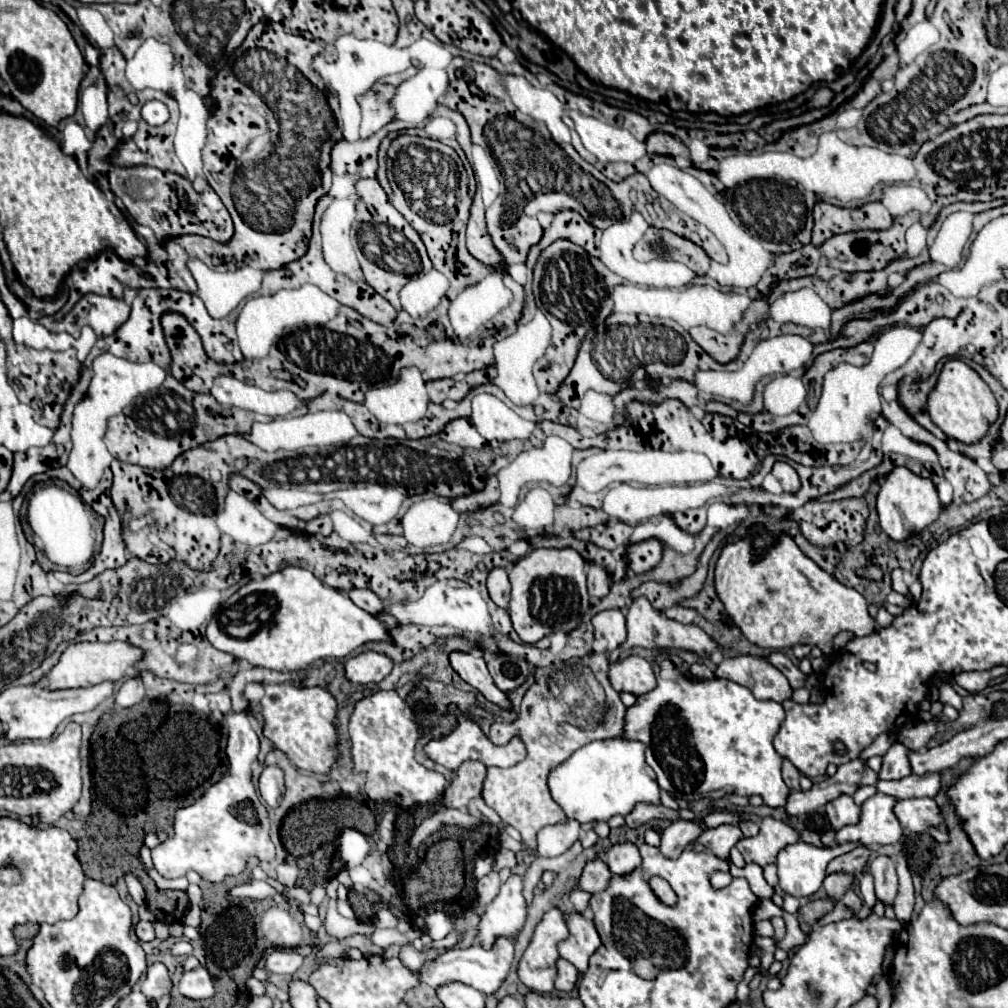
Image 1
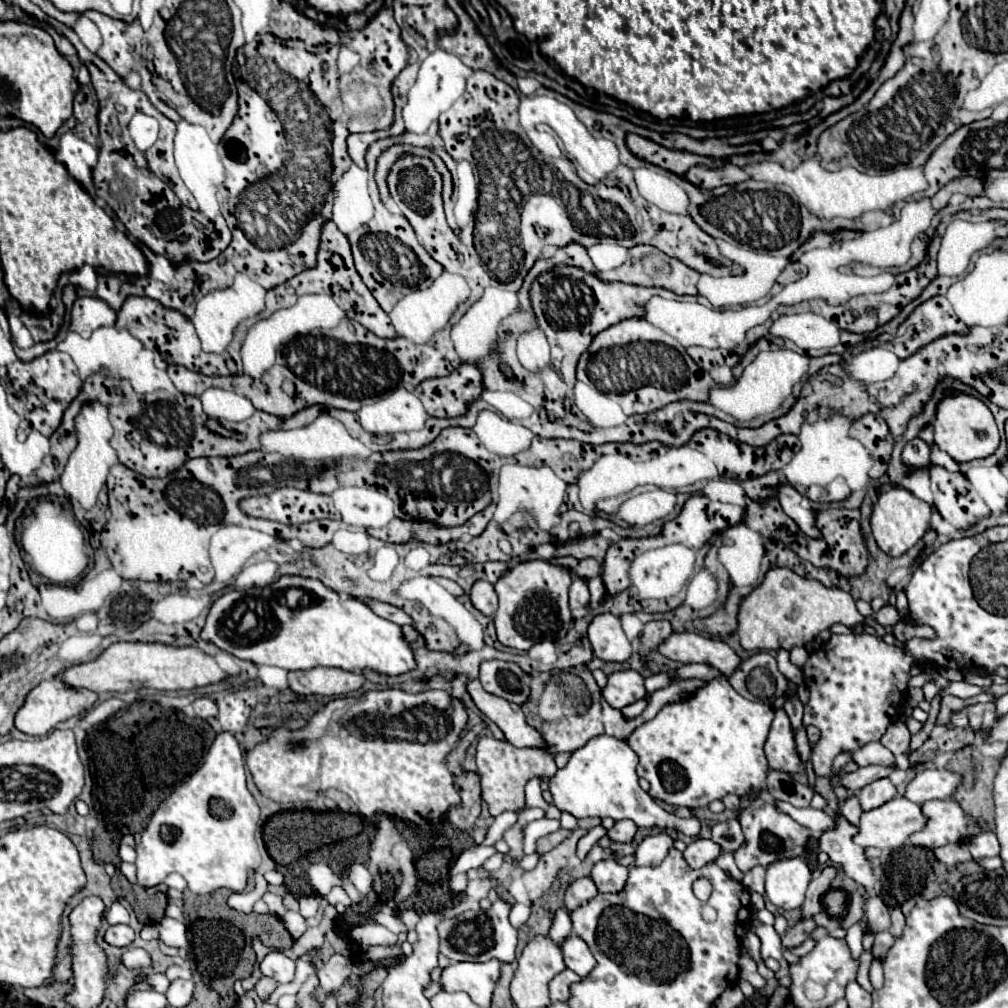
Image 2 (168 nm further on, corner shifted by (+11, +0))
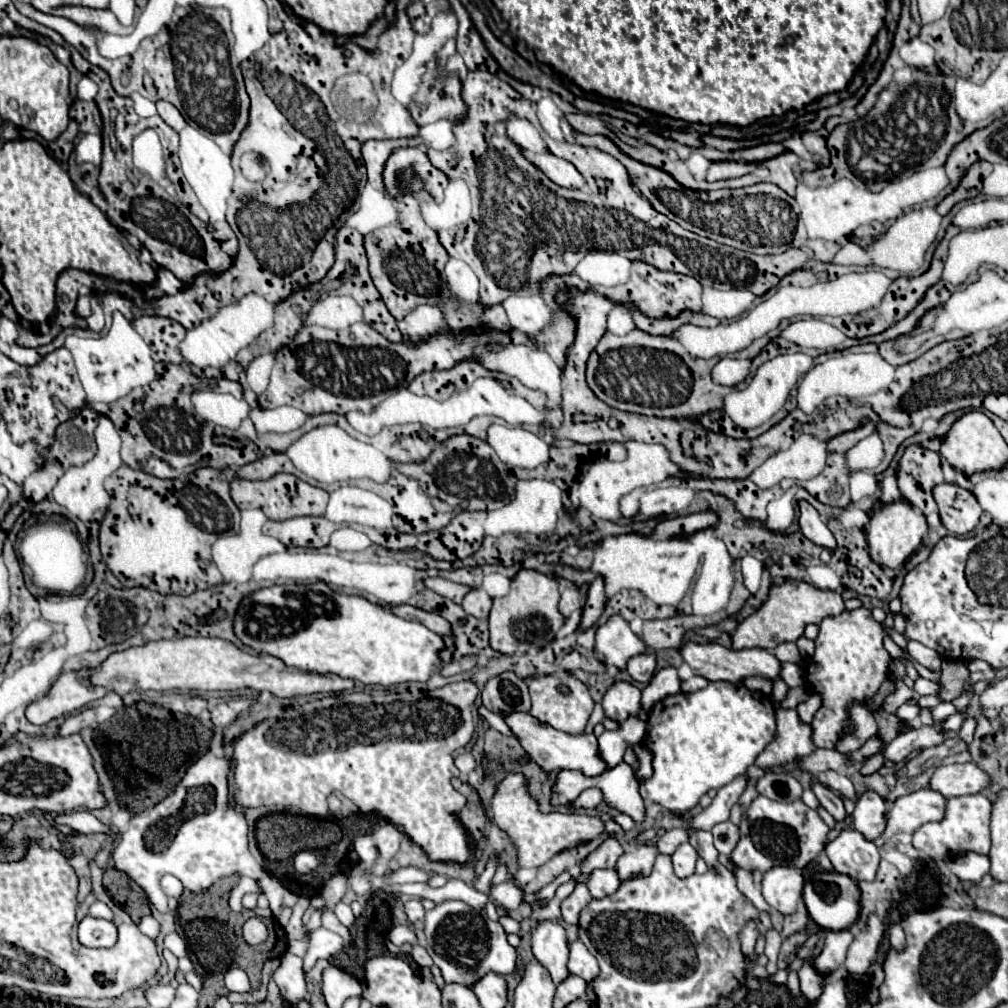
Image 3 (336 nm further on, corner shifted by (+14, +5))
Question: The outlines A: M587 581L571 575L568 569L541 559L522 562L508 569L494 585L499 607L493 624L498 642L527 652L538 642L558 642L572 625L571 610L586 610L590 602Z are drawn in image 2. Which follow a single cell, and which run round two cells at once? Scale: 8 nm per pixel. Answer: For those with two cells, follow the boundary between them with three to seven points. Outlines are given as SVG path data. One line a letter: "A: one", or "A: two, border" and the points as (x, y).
A: two, border (573, 575), (568, 589), (568, 606), (570, 610)

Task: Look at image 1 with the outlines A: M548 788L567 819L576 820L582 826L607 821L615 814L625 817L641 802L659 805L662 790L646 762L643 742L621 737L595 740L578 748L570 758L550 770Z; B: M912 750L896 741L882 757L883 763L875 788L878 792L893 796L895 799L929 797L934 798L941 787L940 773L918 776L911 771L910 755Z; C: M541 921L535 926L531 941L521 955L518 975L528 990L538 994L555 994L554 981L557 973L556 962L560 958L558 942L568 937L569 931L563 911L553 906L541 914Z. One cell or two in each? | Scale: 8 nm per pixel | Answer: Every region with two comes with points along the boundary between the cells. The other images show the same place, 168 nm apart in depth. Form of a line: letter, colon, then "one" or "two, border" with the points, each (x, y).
A: one
B: two, border (911, 773), (896, 780), (878, 778)
C: one

